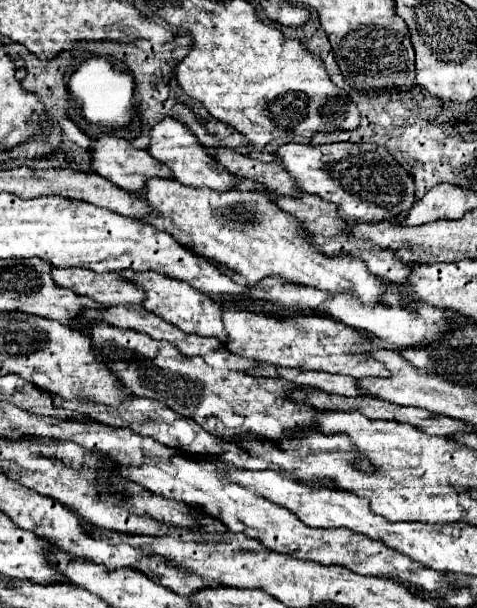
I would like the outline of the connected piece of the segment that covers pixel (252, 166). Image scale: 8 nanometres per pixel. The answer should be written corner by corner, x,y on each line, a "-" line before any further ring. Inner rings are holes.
226,147
214,149
214,155
224,169
234,173
236,177
246,177
252,179
254,183
260,183
264,189
268,189
274,195
286,195
286,197
300,195
300,187
292,181
290,173
280,163
262,163

